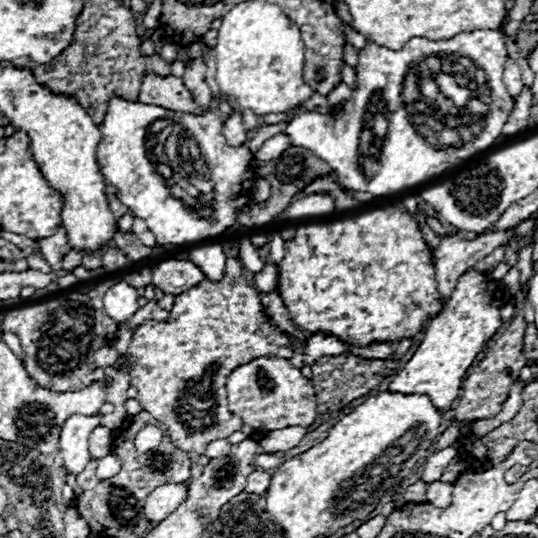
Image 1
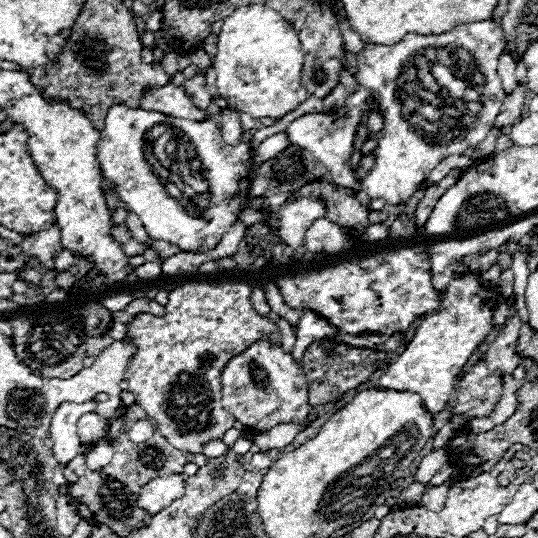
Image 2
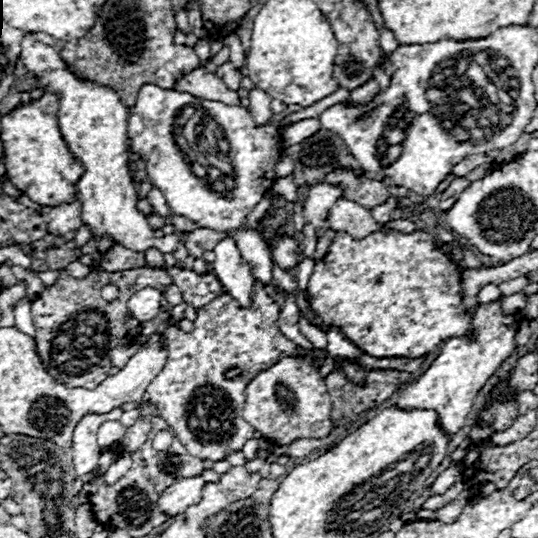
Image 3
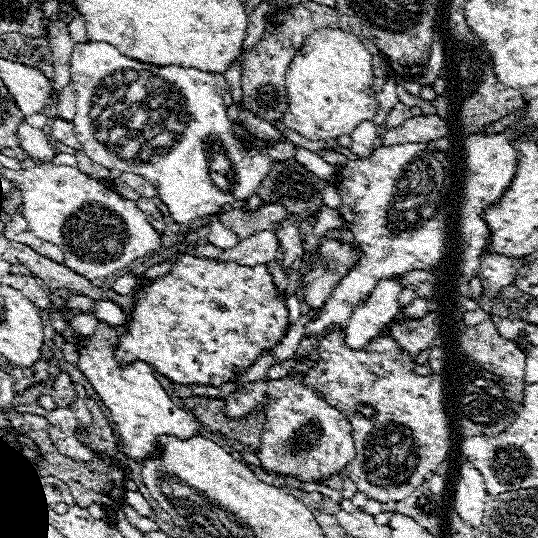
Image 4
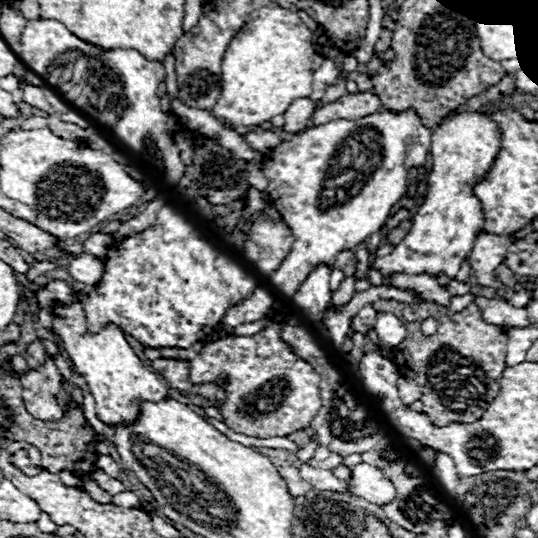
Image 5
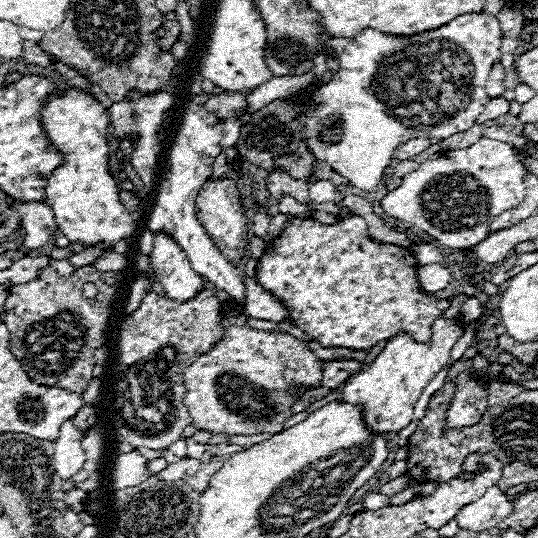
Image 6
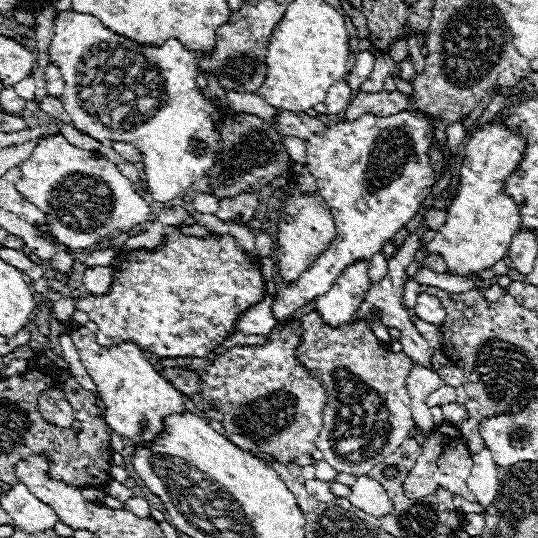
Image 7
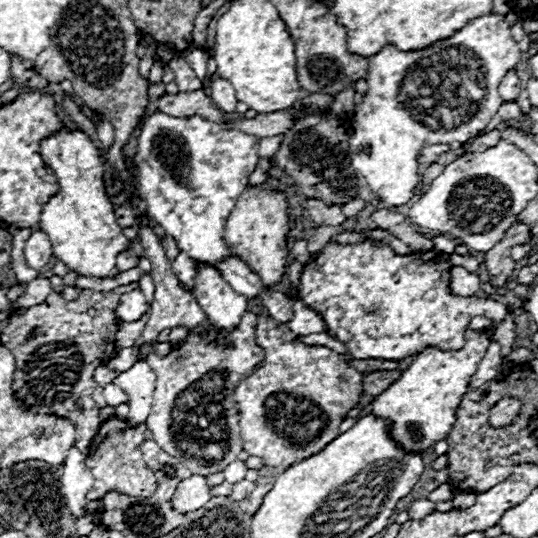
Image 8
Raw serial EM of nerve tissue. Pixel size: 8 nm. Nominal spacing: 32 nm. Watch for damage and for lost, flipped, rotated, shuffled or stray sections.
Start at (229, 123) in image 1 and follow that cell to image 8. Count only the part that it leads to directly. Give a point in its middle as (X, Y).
(220, 93)

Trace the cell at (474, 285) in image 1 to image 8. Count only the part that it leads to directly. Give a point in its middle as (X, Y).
(422, 404)

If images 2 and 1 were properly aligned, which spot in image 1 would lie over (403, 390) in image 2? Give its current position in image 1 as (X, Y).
(410, 394)

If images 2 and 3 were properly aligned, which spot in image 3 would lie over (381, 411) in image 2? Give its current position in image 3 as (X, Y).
(401, 426)

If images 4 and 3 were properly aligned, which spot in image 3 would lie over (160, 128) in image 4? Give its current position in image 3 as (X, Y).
(451, 106)

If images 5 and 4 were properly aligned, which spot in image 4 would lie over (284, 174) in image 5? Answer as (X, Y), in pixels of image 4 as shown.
(355, 192)

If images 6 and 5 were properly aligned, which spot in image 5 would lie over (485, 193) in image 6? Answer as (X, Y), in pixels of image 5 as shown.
(40, 183)

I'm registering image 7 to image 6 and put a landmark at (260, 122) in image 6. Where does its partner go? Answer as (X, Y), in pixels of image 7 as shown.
(268, 139)

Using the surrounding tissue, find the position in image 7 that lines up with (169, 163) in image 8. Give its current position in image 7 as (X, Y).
(393, 164)

